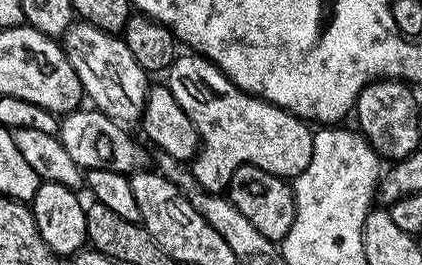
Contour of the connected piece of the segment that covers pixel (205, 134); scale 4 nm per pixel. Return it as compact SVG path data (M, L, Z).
M187 51L176 56L175 62L165 74L165 84L173 99L181 103L181 111L189 115L193 123L201 148L196 152L189 168L195 176L195 182L203 190L210 193L223 193L227 188L233 171L242 165L256 165L261 171L269 171L273 175L284 179L294 179L309 167L309 159L313 159L313 139L315 134L312 126L301 117L294 117L288 109L282 109L272 103L254 97L252 93L246 93L238 89L228 77L206 57Z

